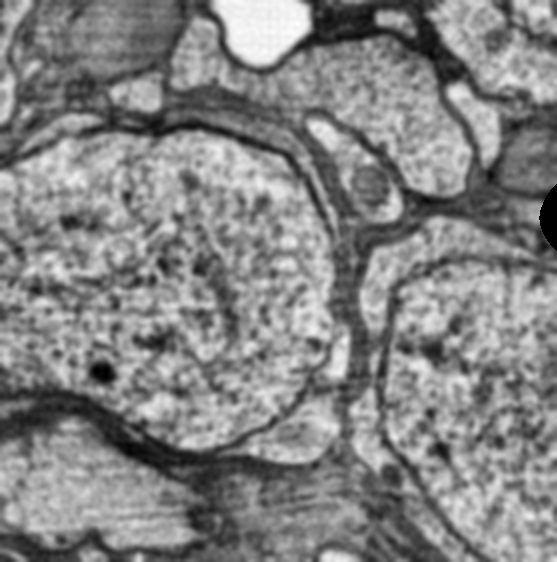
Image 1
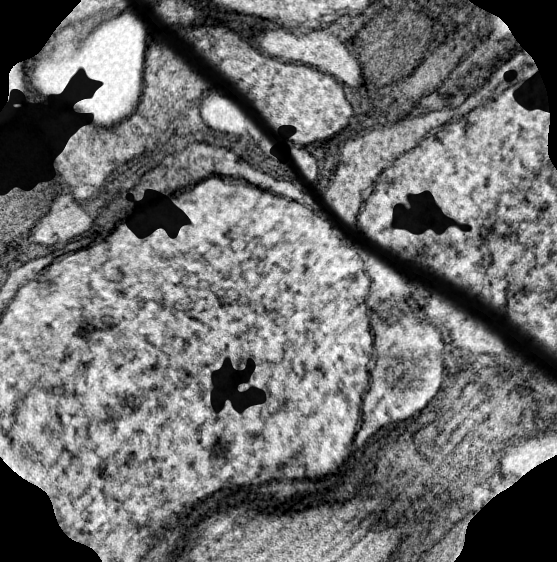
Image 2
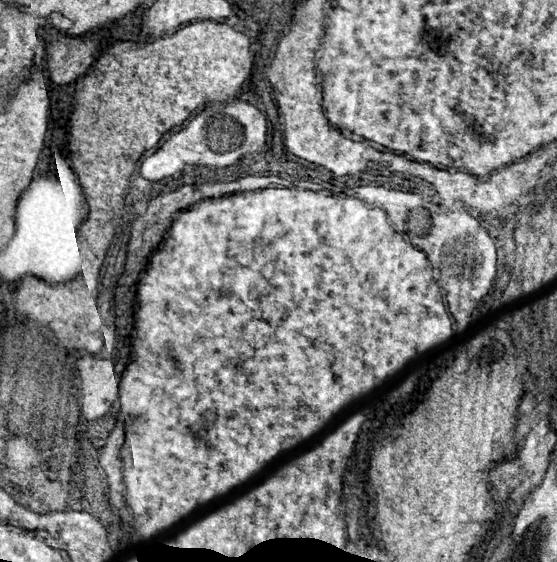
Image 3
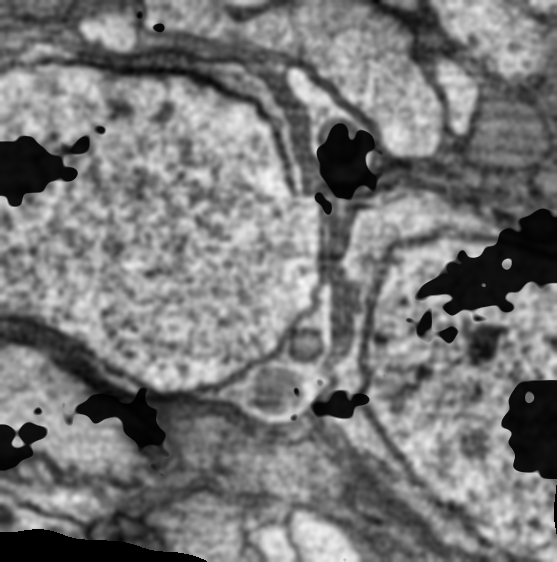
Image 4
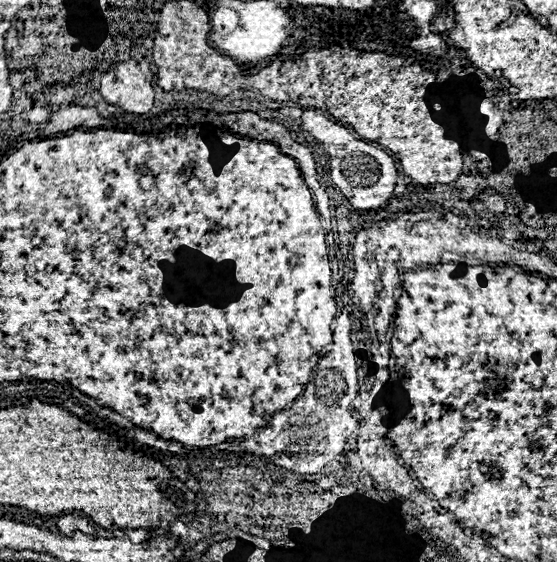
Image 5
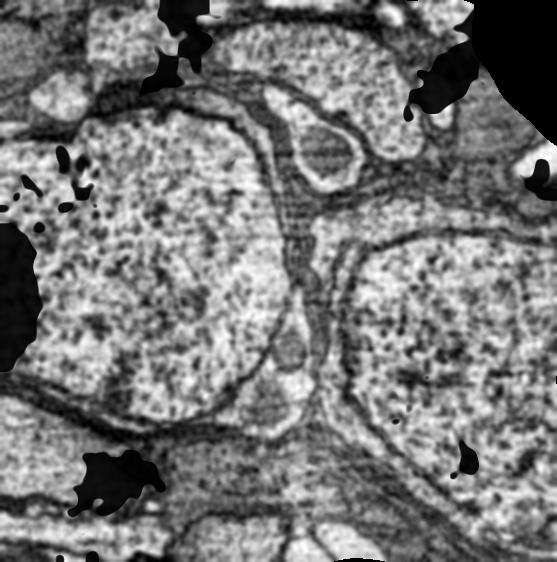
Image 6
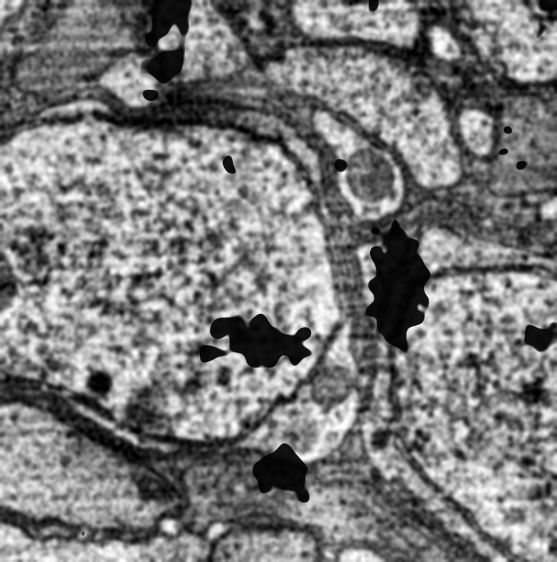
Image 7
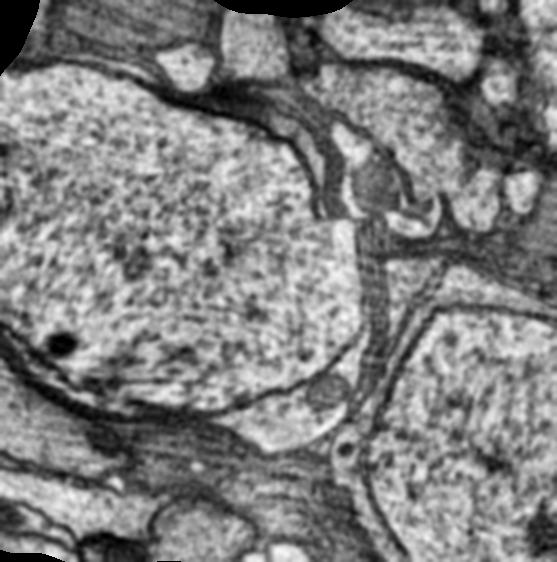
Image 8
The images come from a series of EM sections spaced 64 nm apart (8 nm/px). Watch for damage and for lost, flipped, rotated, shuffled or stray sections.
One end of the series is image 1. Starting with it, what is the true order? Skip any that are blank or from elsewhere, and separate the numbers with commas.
1, 2, 3, 4, 5, 6, 7, 8

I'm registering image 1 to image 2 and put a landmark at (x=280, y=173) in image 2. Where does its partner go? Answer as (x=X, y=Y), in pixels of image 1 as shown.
(x=337, y=199)

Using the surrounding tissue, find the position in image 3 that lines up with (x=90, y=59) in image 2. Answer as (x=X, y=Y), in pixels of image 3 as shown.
(x=31, y=227)

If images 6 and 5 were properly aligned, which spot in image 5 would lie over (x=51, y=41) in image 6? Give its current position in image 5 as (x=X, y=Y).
(x=122, y=24)

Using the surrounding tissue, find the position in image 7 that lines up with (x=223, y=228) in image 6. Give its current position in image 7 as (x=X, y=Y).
(x=278, y=262)

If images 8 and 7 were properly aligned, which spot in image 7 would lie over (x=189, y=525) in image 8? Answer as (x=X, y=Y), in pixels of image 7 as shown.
(x=252, y=547)

